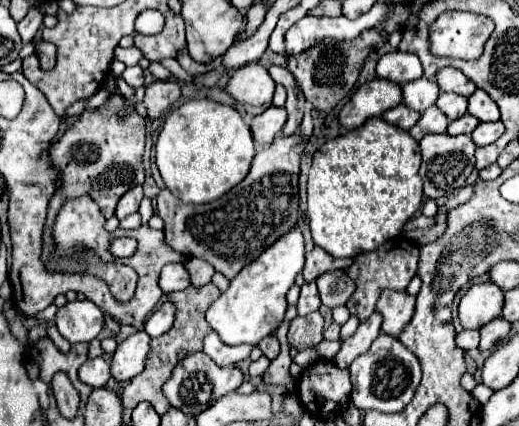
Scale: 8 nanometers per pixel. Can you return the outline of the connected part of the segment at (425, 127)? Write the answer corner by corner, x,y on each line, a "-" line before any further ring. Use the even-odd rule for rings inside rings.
435,105
429,107
421,119
417,121
417,125
409,131
417,141
421,141
427,133
445,133
447,131
447,117
443,111
439,111

